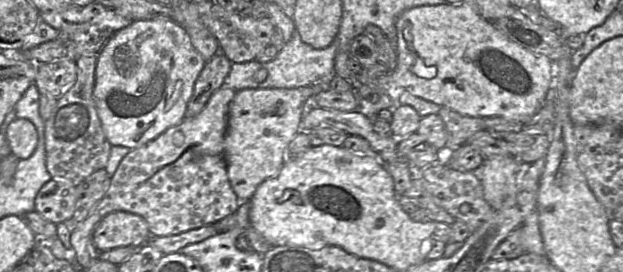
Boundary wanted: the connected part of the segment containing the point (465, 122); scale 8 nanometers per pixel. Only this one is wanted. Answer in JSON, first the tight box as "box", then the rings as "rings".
{"box":[437,107,485,165],"rings":[[[442,107],[437,114],[443,120],[448,132],[446,147],[439,150],[440,162],[437,163],[448,165],[449,154],[452,151],[465,145],[476,132],[485,130],[485,118],[465,116],[447,107]]]}

